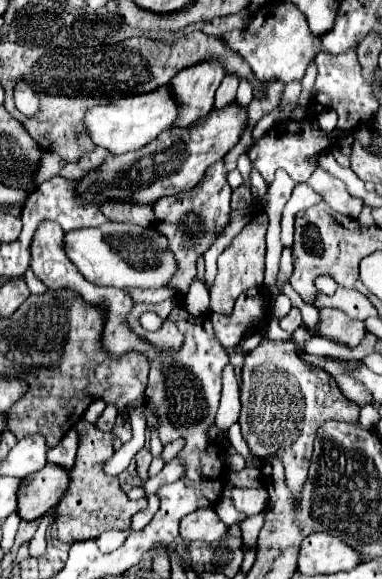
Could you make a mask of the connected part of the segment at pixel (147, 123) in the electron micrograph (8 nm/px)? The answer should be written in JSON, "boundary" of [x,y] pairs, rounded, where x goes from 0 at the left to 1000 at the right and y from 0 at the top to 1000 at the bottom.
{"boundary":[[[421,149],[401,159],[343,162],[312,169],[306,176],[249,183],[243,190],[233,190],[233,197],[223,197],[223,214],[254,252],[280,256],[296,266],[332,266],[385,252],[421,228],[448,225],[458,218],[463,200],[469,200],[469,176],[453,169],[442,149]]]}

